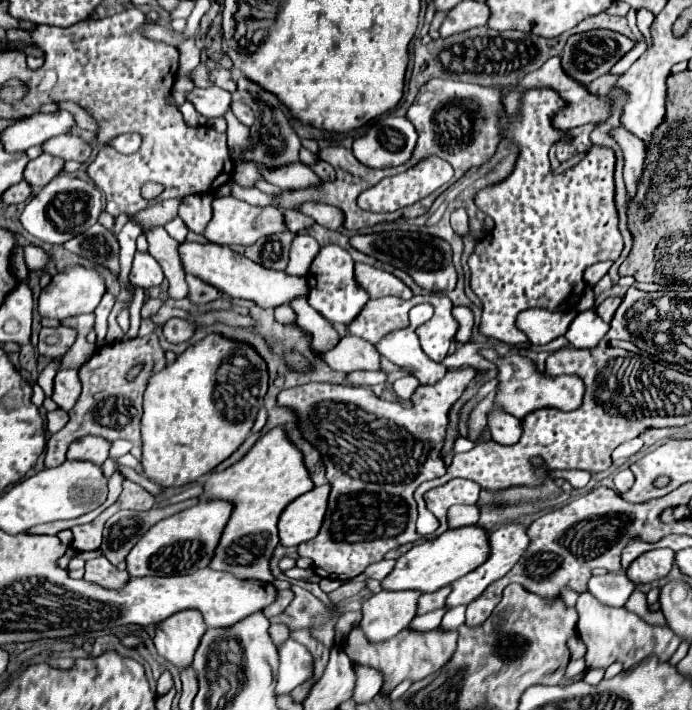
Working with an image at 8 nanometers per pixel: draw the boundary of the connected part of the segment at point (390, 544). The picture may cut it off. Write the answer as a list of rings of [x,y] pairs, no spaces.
[[[476,368],[448,370],[442,382],[433,385],[421,385],[412,394],[414,406],[402,408],[396,402],[386,402],[376,398],[370,388],[348,386],[348,384],[318,384],[310,382],[304,386],[286,388],[278,394],[278,406],[290,408],[296,414],[298,428],[322,456],[326,466],[326,478],[332,486],[328,498],[328,510],[324,516],[324,524],[316,538],[298,546],[300,556],[308,556],[314,560],[314,572],[322,578],[338,578],[350,580],[364,572],[368,564],[374,564],[384,558],[388,550],[394,550],[402,544],[416,542],[422,536],[416,532],[416,502],[414,490],[436,476],[446,472],[446,466],[440,458],[444,428],[448,422],[448,410],[462,396],[468,382],[476,378]]]

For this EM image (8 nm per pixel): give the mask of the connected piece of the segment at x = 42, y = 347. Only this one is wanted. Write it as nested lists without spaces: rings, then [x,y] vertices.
[[[66,326],[42,328],[38,352],[42,356],[48,356],[48,358],[58,358],[58,356],[64,356],[70,350],[74,340],[76,340],[76,332],[72,328],[66,328]]]

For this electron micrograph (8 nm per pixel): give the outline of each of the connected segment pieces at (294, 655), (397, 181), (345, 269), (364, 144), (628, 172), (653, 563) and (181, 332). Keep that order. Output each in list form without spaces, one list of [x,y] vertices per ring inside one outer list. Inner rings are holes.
[[[290,638],[284,642],[284,646],[278,650],[278,654],[280,654],[280,668],[278,668],[276,694],[292,692],[296,686],[300,686],[308,678],[312,678],[314,660],[306,646],[302,646],[300,642]]]
[[[428,156],[426,160],[422,160],[416,166],[408,168],[406,172],[390,176],[390,178],[382,178],[376,186],[364,190],[358,196],[358,206],[362,206],[364,210],[370,210],[370,212],[394,212],[398,208],[416,204],[418,200],[426,198],[428,194],[438,190],[442,184],[449,182],[453,175],[454,170],[447,161],[438,158],[438,156]]]
[[[334,244],[320,248],[318,256],[314,258],[314,262],[306,274],[306,282],[308,282],[308,290],[310,290],[308,292],[310,306],[330,322],[340,322],[340,324],[352,322],[368,300],[368,294],[354,280],[354,260],[350,258],[350,254],[344,248],[334,246]]]
[[[388,116],[388,120],[376,120],[368,132],[360,138],[354,140],[352,144],[352,152],[354,156],[370,166],[370,168],[388,168],[388,166],[400,166],[404,164],[412,150],[414,150],[414,144],[416,144],[416,130],[412,126],[412,122],[408,118],[402,118],[402,116]]]
[[[614,128],[612,136],[616,138],[616,142],[624,150],[624,160],[626,160],[626,164],[624,164],[624,180],[626,180],[628,196],[632,196],[632,192],[636,194],[638,182],[640,182],[642,172],[644,172],[646,148],[644,148],[644,142],[638,140],[634,134],[626,132],[626,128]]]
[[[650,550],[630,564],[626,576],[630,576],[630,580],[634,580],[634,584],[638,586],[658,582],[672,570],[674,556],[674,550]]]
[[[170,318],[170,320],[164,324],[164,336],[166,336],[170,342],[174,342],[174,344],[188,340],[188,338],[192,336],[192,332],[194,332],[192,322],[182,320],[182,318]]]

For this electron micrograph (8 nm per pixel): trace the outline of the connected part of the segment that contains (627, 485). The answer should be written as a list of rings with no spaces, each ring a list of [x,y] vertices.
[[[624,468],[624,470],[616,472],[614,484],[616,484],[618,492],[628,492],[634,486],[634,474],[632,474],[632,470],[630,468]]]

